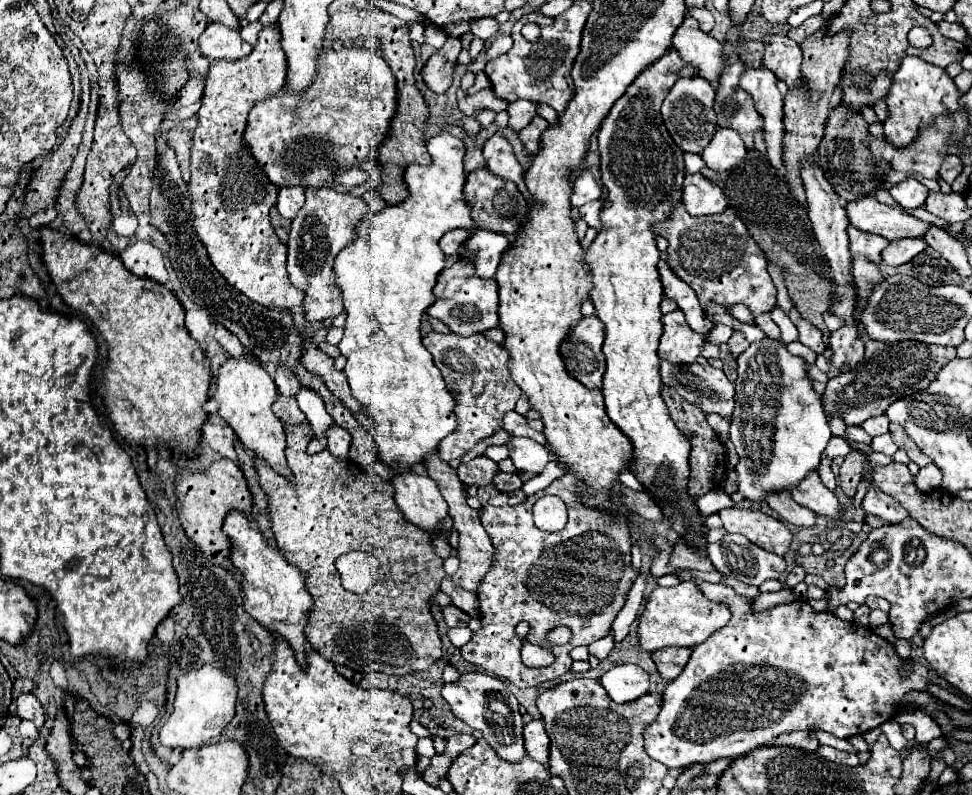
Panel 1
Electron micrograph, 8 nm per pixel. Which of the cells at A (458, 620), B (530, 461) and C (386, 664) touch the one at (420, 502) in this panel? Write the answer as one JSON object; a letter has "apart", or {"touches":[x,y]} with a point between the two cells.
{"A":"apart","B":"apart","C":{"touches":[413,523]}}

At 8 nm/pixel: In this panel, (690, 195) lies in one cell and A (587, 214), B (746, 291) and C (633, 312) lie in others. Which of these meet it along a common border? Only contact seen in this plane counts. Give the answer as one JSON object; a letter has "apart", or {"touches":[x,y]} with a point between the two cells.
{"A":"apart","B":{"touches":[701,215]},"C":{"touches":[682,189]}}

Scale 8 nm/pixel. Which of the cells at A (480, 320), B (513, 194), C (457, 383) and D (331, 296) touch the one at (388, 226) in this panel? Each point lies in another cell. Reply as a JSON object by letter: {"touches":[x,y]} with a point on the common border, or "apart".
{"A":{"touches":[432,291]},"B":{"touches":[468,202]},"C":{"touches":[447,388]},"D":{"touches":[338,254]}}

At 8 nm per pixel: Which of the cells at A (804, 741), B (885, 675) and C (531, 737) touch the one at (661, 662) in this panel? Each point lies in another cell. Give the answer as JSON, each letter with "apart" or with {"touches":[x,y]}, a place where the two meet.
{"A":"apart","B":{"touches":[683,667]},"C":"apart"}

